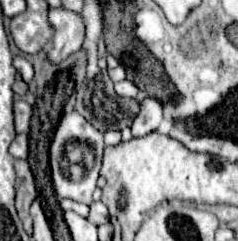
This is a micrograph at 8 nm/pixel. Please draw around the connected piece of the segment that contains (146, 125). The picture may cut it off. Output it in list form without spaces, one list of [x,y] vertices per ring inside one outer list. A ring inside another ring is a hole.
[[[146,97],[146,99],[138,99],[140,111],[132,123],[132,135],[146,135],[150,131],[156,131],[160,121],[162,121],[162,103],[158,99]]]

